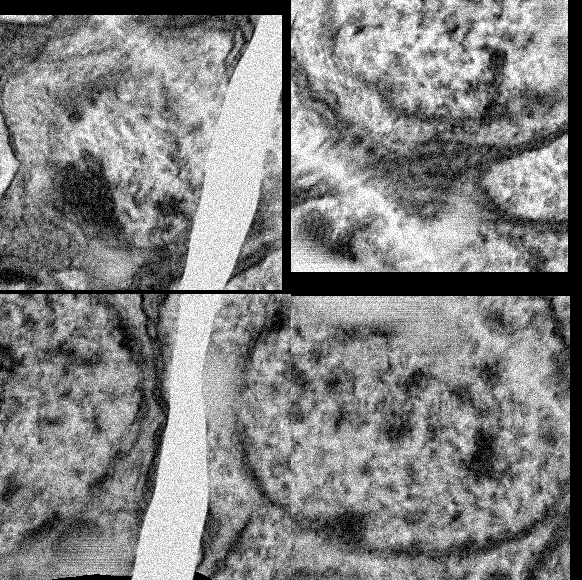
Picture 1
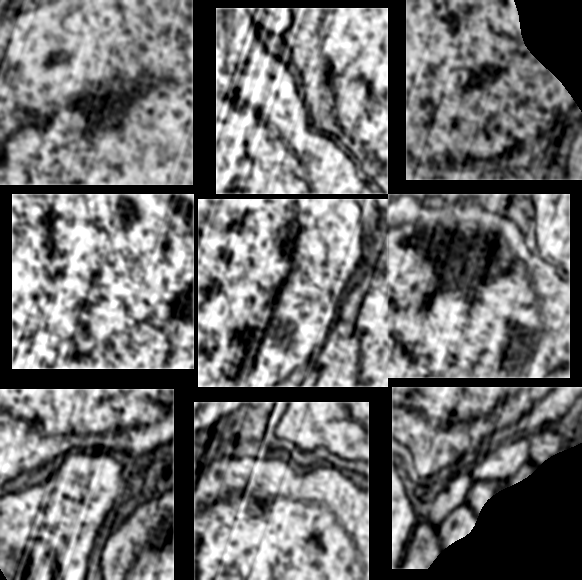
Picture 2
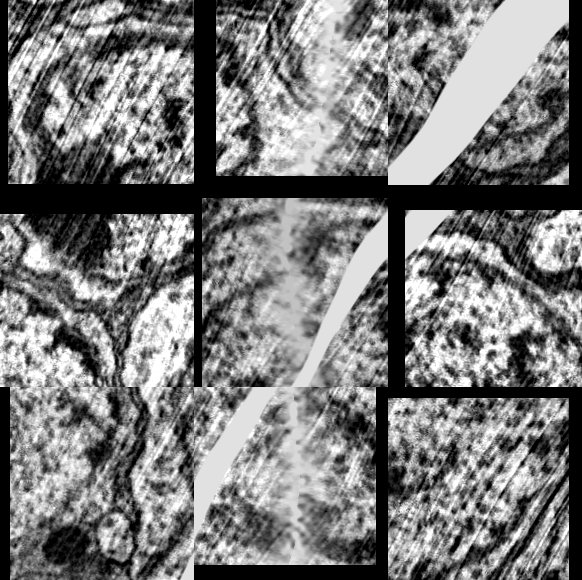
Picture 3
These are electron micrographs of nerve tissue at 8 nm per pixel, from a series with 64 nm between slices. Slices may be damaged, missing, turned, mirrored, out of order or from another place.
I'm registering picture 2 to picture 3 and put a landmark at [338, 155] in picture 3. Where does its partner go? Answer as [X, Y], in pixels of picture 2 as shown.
[251, 426]

